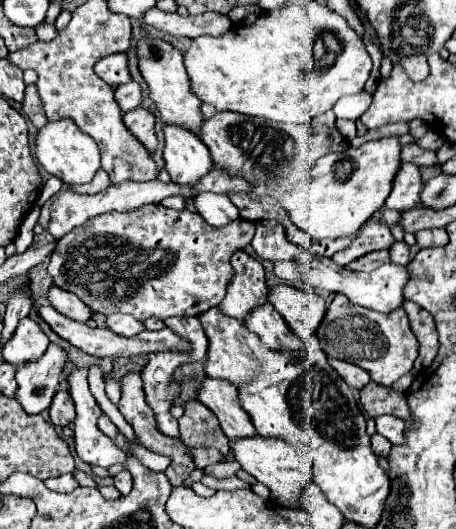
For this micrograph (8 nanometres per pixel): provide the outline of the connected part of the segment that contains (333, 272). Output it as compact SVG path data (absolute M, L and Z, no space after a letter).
M304 252L302 258L294 258L294 264L298 266L298 270L302 272L302 280L306 284L310 284L314 290L318 292L334 292L334 294L344 294L350 302L376 310L376 312L392 312L394 308L400 308L404 302L402 296L402 288L408 280L406 268L398 266L398 264L382 264L380 268L372 270L372 272L362 272L355 274L346 270L345 267L339 267L332 258L326 256L318 256L316 252Z

